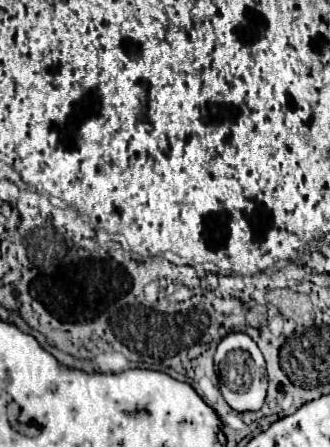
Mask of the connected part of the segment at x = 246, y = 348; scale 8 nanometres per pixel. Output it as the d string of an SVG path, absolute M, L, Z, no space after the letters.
M233 331L221 339L215 351L215 363L219 369L219 383L225 401L235 411L257 411L263 405L267 391L267 375L265 375L265 359L257 347L257 343L241 331Z

